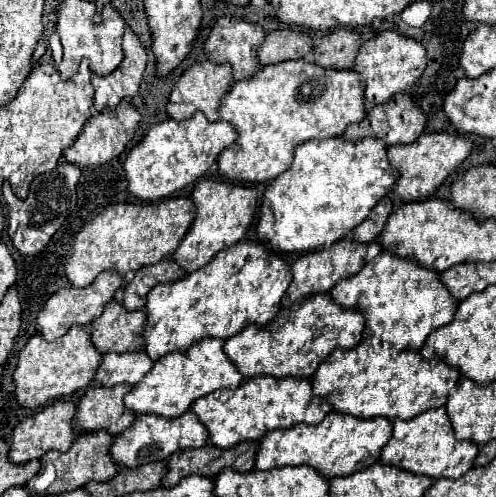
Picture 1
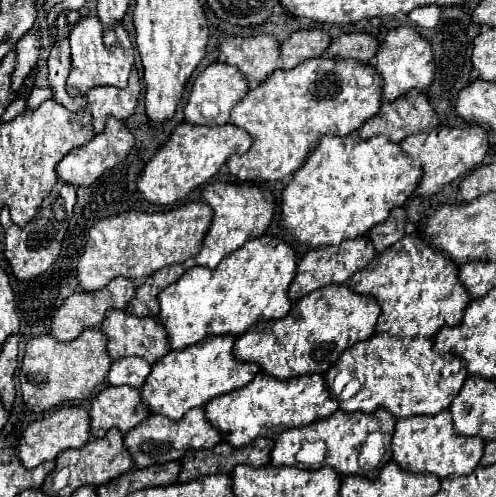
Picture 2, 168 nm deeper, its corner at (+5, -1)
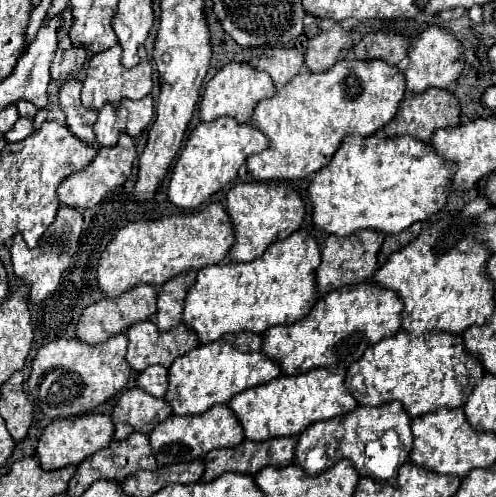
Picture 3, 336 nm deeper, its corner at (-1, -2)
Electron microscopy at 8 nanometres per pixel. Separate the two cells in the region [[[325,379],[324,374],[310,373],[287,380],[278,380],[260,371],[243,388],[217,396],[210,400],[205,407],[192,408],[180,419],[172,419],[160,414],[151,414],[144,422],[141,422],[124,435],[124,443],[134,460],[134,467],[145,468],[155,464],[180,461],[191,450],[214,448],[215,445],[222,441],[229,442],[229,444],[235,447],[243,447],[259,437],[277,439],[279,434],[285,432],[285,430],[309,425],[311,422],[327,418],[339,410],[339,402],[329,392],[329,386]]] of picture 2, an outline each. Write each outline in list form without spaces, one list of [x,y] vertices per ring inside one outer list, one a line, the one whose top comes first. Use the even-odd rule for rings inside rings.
[[[260,371],[243,388],[210,400],[204,407],[207,421],[218,428],[222,441],[229,442],[235,447],[247,446],[259,437],[277,439],[285,430],[309,425],[339,410],[339,402],[329,392],[325,379],[324,374],[310,373],[278,380]]]
[[[204,407],[188,410],[180,419],[172,419],[160,414],[151,414],[133,430],[124,435],[124,443],[133,460],[134,467],[145,468],[155,464],[180,461],[191,450],[214,448],[222,442],[218,428],[207,421]]]

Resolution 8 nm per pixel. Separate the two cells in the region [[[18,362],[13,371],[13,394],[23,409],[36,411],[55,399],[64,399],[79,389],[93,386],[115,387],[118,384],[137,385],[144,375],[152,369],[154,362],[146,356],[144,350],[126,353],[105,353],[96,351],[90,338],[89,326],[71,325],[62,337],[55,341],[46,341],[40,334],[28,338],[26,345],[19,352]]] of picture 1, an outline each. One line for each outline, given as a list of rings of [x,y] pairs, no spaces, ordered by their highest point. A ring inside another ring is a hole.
[[[71,325],[62,337],[46,341],[40,334],[28,338],[19,352],[13,371],[13,394],[23,409],[36,411],[55,399],[64,399],[79,389],[90,387],[95,369],[102,356],[96,351],[90,338],[89,326]]]
[[[144,350],[126,353],[105,353],[95,369],[91,385],[115,387],[118,384],[137,385],[152,369],[154,362]]]

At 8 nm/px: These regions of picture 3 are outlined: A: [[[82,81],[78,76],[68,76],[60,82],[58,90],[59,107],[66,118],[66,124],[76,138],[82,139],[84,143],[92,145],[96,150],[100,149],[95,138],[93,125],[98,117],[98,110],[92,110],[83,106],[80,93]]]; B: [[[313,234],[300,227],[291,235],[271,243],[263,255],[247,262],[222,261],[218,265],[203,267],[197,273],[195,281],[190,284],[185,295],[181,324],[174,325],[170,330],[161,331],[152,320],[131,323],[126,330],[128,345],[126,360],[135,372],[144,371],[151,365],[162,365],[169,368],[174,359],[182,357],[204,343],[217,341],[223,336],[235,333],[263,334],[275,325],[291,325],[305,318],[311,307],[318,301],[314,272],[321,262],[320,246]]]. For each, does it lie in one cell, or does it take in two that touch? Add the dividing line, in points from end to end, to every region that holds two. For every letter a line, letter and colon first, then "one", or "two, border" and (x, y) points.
A: one
B: two, border (182, 323), (193, 331), (199, 344)

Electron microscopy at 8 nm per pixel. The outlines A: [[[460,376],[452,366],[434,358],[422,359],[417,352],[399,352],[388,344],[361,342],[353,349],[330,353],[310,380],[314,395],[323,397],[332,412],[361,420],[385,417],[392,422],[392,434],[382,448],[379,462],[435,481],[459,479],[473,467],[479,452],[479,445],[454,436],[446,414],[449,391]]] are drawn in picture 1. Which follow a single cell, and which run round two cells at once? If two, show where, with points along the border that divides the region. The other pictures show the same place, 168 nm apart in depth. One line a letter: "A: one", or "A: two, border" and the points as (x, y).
A: two, border (444, 406), (429, 408), (409, 419), (395, 419), (392, 422)

